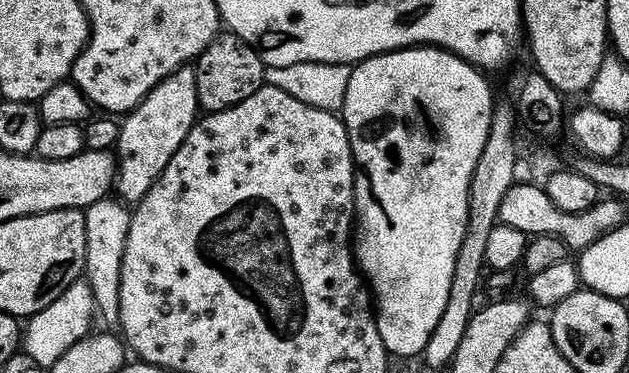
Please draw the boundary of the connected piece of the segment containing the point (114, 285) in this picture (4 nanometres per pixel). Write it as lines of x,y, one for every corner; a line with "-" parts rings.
106,197
93,203
84,210
86,267
85,279
89,284
95,300
96,310
103,317
108,330
120,328
120,273
121,259
124,258
125,239
128,238
128,227
131,222
130,208
120,200

